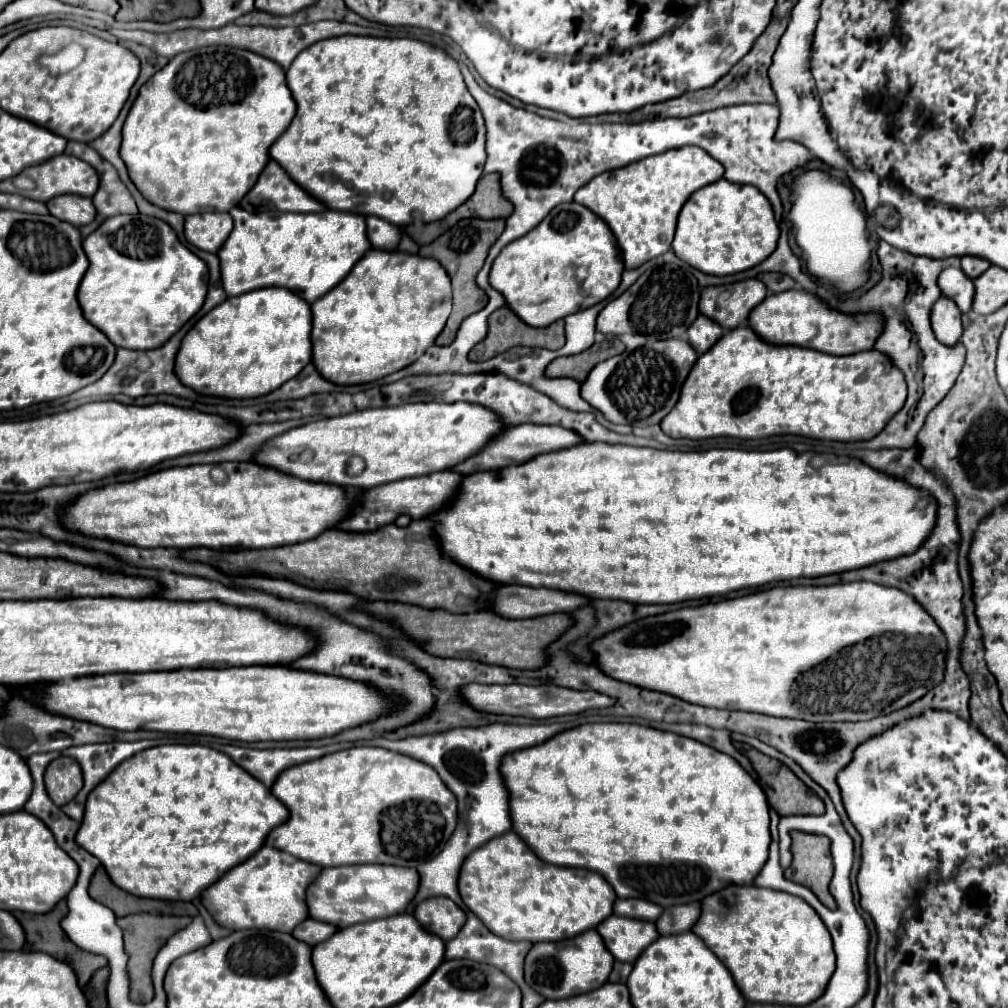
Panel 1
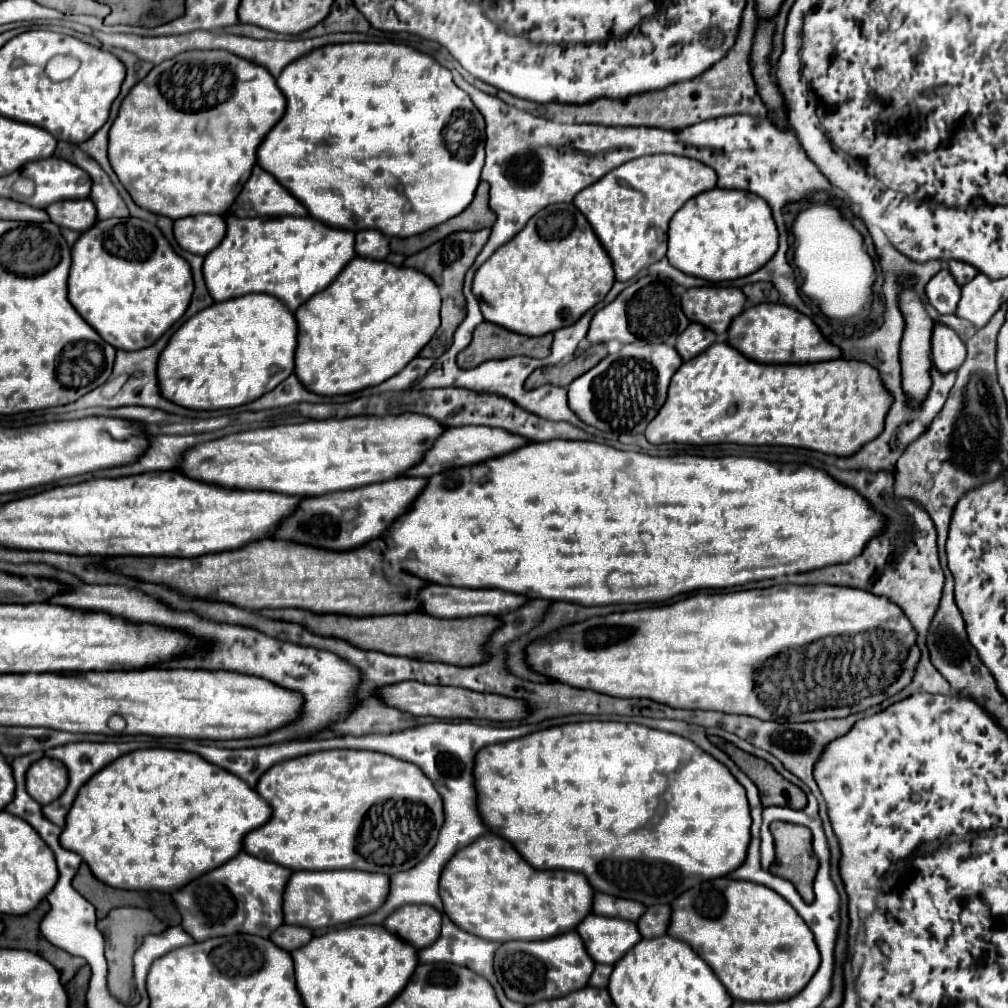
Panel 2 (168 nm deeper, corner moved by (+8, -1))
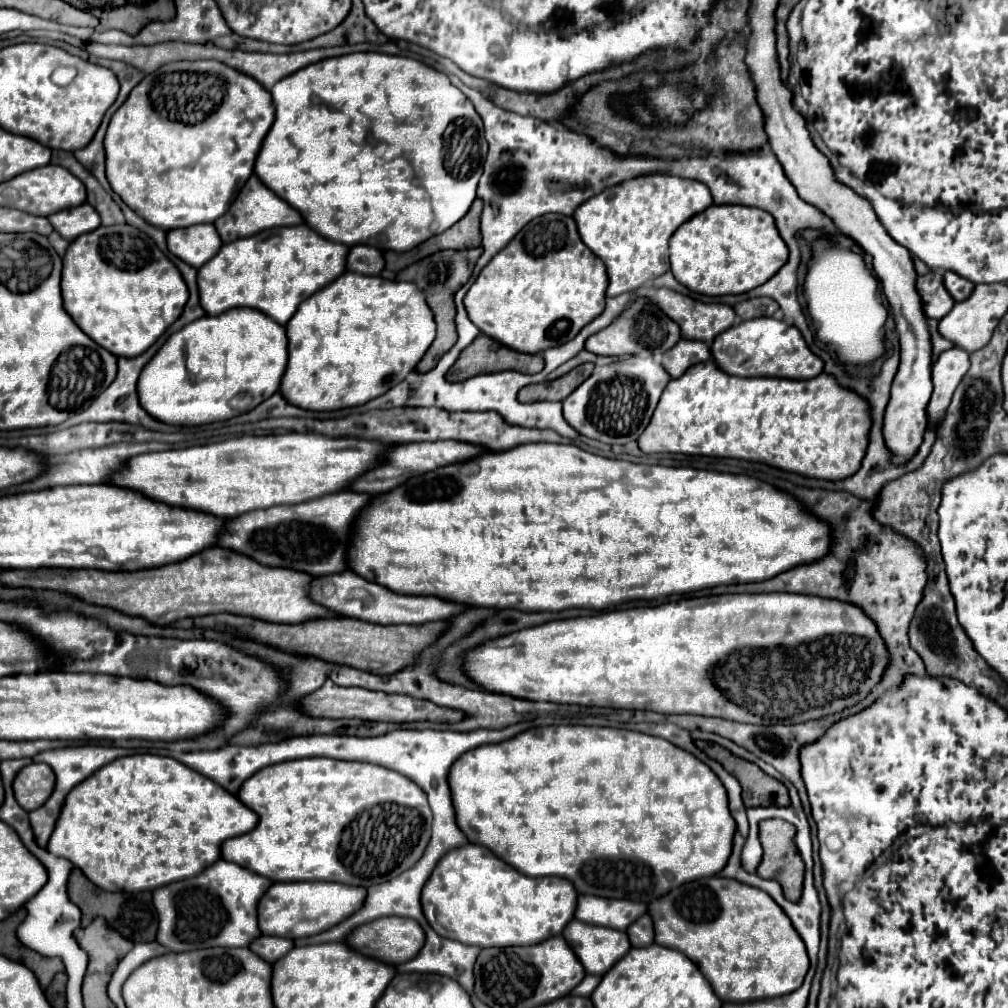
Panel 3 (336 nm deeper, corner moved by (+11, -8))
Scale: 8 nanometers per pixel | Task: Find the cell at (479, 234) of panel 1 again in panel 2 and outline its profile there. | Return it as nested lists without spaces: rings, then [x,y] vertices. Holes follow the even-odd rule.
[[[490,229],[456,231],[456,233],[450,233],[446,239],[440,239],[436,243],[432,243],[430,247],[422,249],[420,253],[414,253],[414,255],[406,257],[404,265],[412,267],[412,269],[420,269],[426,275],[430,275],[434,279],[434,283],[440,287],[440,293],[442,293],[442,313],[440,313],[442,315],[442,325],[440,325],[438,333],[434,335],[434,339],[430,339],[430,343],[420,351],[420,357],[440,357],[452,345],[452,335],[454,335],[456,327],[462,323],[462,319],[466,315],[466,299],[462,295],[464,275],[472,267],[478,253],[482,251],[484,243],[488,241],[488,235],[490,235]]]

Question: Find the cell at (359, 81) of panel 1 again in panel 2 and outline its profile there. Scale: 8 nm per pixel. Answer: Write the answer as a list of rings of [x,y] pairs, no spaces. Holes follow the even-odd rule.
[[[391,41],[324,45],[312,49],[310,53],[284,67],[278,77],[278,87],[286,97],[286,115],[280,119],[280,123],[276,123],[276,127],[260,145],[258,165],[264,167],[264,171],[268,171],[270,175],[276,175],[276,179],[280,179],[280,183],[284,183],[284,187],[288,187],[288,191],[292,191],[292,195],[296,195],[296,199],[300,199],[300,203],[308,207],[312,217],[324,223],[332,223],[332,227],[348,227],[350,231],[372,227],[384,231],[384,235],[388,237],[412,237],[448,221],[450,217],[456,217],[470,205],[484,165],[484,119],[474,103],[468,99],[468,95],[454,85],[452,73],[430,55],[420,53],[404,43]]]

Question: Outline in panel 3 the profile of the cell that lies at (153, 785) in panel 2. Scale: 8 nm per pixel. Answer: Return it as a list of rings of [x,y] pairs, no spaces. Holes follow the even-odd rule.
[[[155,754],[117,758],[77,784],[63,802],[47,850],[67,858],[107,892],[153,891],[191,878],[221,856],[221,844],[257,826],[257,814],[193,768]]]

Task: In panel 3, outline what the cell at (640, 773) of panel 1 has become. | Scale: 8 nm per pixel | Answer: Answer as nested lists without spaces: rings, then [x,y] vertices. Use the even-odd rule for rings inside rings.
[[[597,726],[529,728],[517,734],[515,738],[509,738],[507,742],[485,744],[459,756],[449,770],[449,788],[451,788],[451,802],[453,802],[457,826],[461,828],[461,832],[467,836],[471,844],[489,848],[493,854],[497,854],[497,858],[501,858],[503,862],[507,862],[509,866],[513,866],[525,876],[531,876],[531,878],[559,876],[569,880],[579,894],[597,894],[605,898],[629,898],[629,900],[651,902],[653,898],[667,894],[673,886],[681,886],[685,882],[691,882],[693,878],[719,874],[731,854],[733,834],[737,828],[735,820],[729,814],[727,792],[721,780],[711,772],[707,764],[703,764],[687,750],[677,748],[675,744],[663,738],[631,732],[631,730],[617,730],[617,728],[597,728]]]

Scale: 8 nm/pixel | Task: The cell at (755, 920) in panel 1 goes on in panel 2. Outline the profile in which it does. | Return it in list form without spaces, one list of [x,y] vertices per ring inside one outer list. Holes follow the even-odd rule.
[[[728,877],[700,883],[692,887],[692,891],[684,891],[684,895],[672,903],[672,923],[668,927],[668,935],[688,943],[714,969],[726,991],[736,1001],[788,1001],[810,983],[820,965],[814,933],[808,929],[804,919],[796,915],[796,909],[788,901],[764,885],[734,881]]]

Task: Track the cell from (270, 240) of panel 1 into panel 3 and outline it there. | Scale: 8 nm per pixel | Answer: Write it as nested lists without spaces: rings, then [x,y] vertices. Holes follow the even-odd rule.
[[[307,224],[279,228],[275,234],[267,236],[267,238],[249,236],[249,238],[229,242],[225,246],[221,246],[221,250],[217,252],[215,258],[211,258],[205,266],[199,268],[199,278],[197,278],[199,302],[209,316],[223,314],[231,308],[253,308],[253,310],[267,314],[281,326],[285,326],[291,320],[291,316],[295,314],[297,306],[305,298],[309,298],[311,294],[315,294],[321,288],[325,288],[329,282],[333,282],[335,278],[339,278],[345,272],[347,250],[349,250],[347,246],[341,246],[339,242],[319,236]]]

